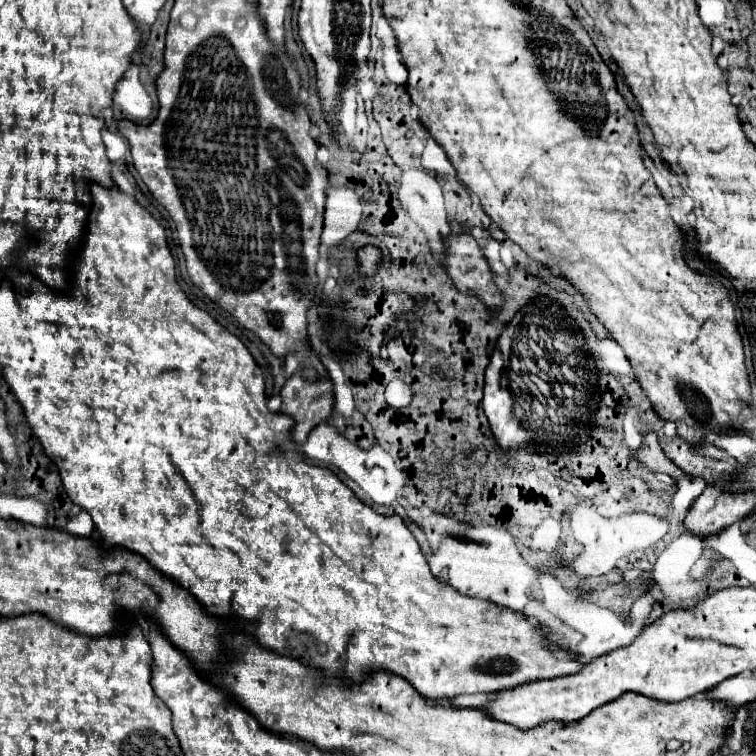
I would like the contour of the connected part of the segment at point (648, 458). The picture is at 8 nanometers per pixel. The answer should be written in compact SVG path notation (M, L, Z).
M649 433L645 435L643 439L643 445L637 449L635 457L639 461L643 461L647 467L651 467L653 471L657 473L665 473L669 475L671 479L681 479L681 477L687 477L681 469L675 469L669 461L669 457L663 453L661 445L659 445L659 439L657 439L657 433Z

